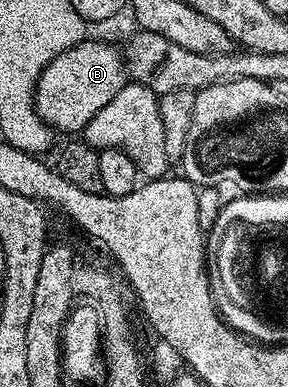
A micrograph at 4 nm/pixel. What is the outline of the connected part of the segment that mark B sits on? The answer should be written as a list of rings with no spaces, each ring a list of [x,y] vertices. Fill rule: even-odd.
[[[87,37],[82,42],[68,49],[64,53],[57,55],[45,69],[42,70],[42,76],[38,79],[38,87],[34,90],[34,108],[38,111],[38,116],[55,132],[78,131],[85,132],[88,121],[120,93],[120,89],[126,86],[128,82],[128,72],[126,61],[121,50],[118,51],[110,43],[101,43],[98,39]]]

